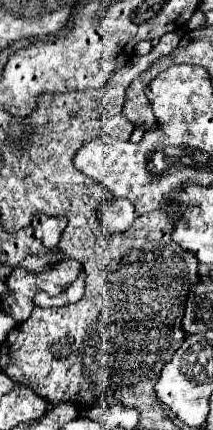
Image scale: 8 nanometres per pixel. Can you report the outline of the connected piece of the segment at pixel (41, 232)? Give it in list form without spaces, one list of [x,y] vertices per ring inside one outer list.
[[[35,216],[31,226],[35,228],[35,236],[47,246],[47,248],[55,248],[61,240],[61,234],[63,230],[67,228],[67,218],[63,216],[55,216],[55,218],[49,218],[49,216]]]

